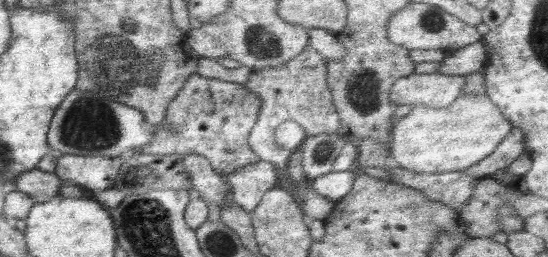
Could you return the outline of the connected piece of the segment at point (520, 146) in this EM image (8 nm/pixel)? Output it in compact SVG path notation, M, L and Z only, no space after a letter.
M511 126L511 128L512 132L500 142L500 146L495 148L492 154L486 156L474 166L469 167L466 171L460 172L482 178L506 170L512 162L515 162L522 153L526 152L526 139L523 131L516 126Z

